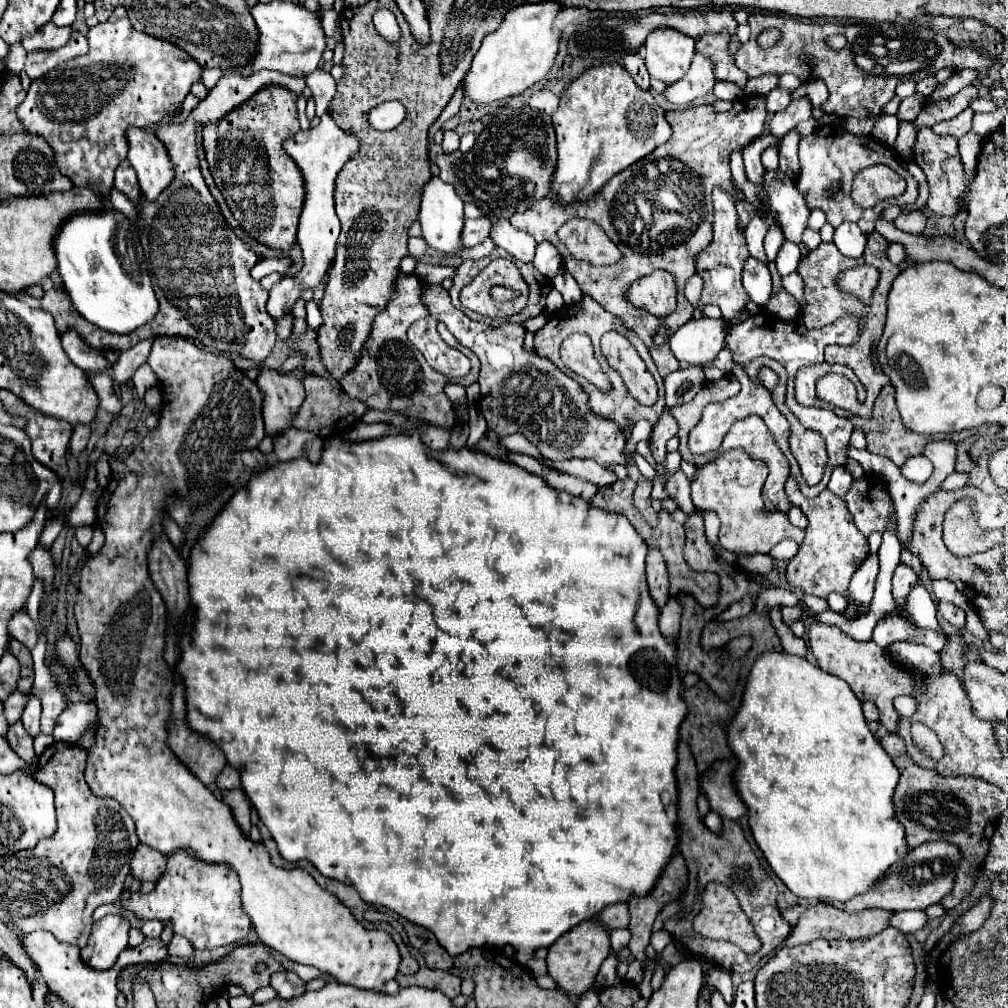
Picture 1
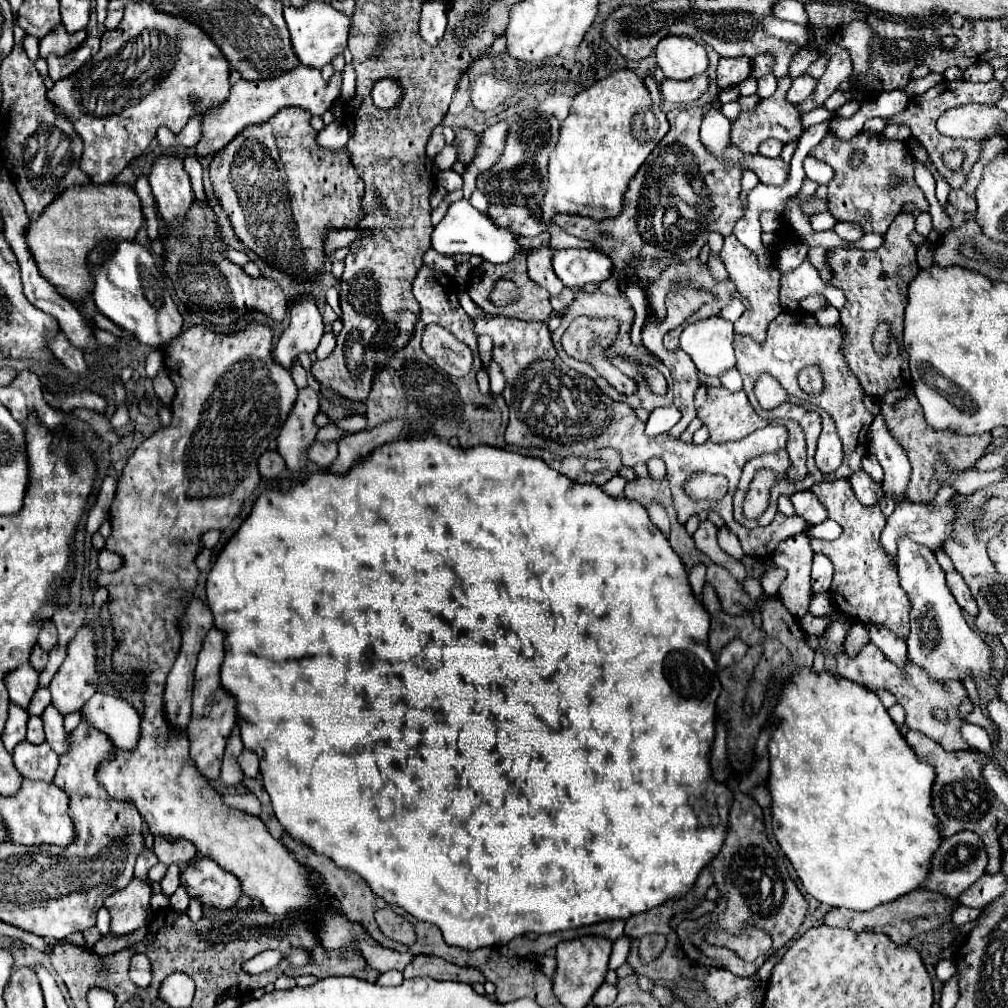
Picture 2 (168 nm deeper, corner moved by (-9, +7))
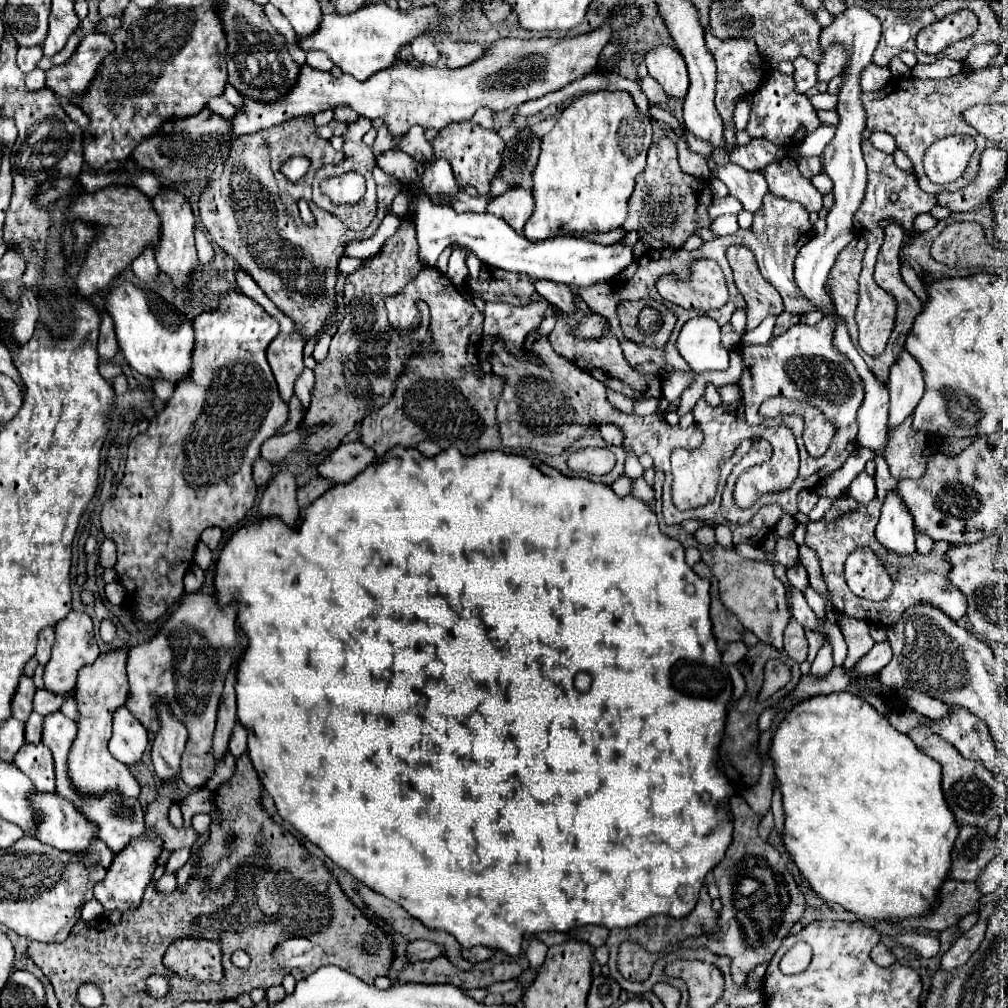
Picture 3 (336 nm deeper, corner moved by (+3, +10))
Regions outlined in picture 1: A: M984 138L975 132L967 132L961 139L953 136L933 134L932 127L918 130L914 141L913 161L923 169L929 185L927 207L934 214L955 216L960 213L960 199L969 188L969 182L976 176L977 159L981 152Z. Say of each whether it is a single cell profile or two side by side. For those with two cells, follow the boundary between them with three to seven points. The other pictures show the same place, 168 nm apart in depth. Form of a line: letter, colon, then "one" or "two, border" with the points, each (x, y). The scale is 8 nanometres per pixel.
A: two, border (958, 139), (958, 153), (965, 176), (969, 181)

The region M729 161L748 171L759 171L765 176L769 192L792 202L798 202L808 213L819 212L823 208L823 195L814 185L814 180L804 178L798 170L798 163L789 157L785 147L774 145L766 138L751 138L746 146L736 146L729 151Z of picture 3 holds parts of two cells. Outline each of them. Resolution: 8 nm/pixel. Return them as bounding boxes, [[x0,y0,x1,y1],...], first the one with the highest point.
[[729,138,787,171],[759,153,823,213]]

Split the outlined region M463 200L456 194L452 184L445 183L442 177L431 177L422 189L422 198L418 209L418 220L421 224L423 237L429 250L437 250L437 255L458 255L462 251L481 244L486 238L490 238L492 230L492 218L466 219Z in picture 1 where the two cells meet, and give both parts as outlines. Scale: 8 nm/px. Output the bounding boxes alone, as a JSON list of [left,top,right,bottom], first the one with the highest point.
[[418,177,465,255],[462,215,492,250]]

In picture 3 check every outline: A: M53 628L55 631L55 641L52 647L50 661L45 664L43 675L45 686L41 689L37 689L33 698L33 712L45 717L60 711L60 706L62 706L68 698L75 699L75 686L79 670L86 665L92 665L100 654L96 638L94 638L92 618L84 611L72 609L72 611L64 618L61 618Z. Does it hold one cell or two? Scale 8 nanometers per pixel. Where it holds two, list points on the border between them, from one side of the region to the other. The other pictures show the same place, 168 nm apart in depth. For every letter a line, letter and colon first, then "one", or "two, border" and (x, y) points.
A: two, border (43, 687), (53, 693), (65, 693), (69, 689), (74, 688)

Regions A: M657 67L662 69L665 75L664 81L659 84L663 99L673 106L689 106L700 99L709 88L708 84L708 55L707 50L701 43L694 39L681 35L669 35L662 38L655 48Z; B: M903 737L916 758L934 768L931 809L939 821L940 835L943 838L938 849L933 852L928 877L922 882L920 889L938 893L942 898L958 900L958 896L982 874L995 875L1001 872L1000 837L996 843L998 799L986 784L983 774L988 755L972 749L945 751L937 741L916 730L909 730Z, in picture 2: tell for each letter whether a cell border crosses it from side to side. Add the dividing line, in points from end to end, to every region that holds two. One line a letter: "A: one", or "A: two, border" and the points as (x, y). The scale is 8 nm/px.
A: two, border (705, 72), (684, 79), (666, 78)
B: two, border (943, 838), (961, 830), (972, 831), (982, 841), (986, 852), (984, 873)

